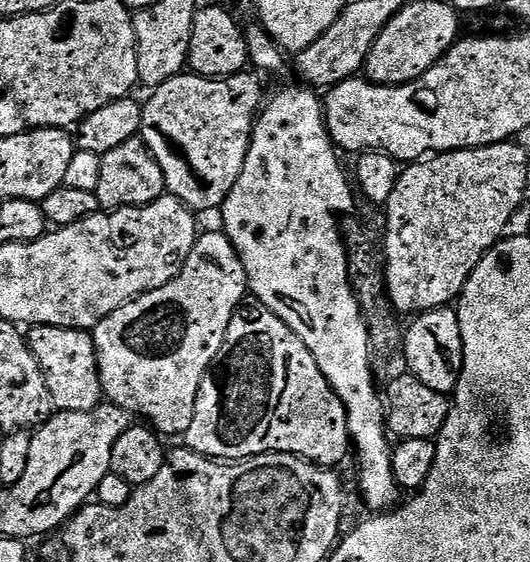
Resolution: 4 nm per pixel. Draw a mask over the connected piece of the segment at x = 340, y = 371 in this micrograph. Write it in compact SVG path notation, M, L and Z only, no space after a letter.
M289 86L286 90L279 91L270 102L268 99L262 105L253 124L253 135L249 138L249 147L247 148L247 156L243 160L243 168L239 172L231 192L220 207L219 215L221 214L221 222L225 225L223 233L226 239L231 243L231 246L233 242L234 252L241 257L245 278L249 281L254 296L262 302L258 303L268 313L279 316L279 320L283 320L283 324L287 324L287 328L291 328L291 332L295 332L295 336L299 336L299 340L309 349L311 356L315 356L315 364L323 372L327 384L333 389L334 396L345 405L345 419L349 422L349 440L355 454L357 450L357 478L361 481L361 494L365 497L366 504L370 506L370 511L385 512L396 507L399 502L397 499L399 487L391 472L391 438L385 425L383 398L379 393L378 383L373 377L373 363L369 352L369 329L364 316L361 314L361 306L357 303L357 297L353 294L353 285L349 282L349 257L345 251L345 239L341 237L339 218L333 215L333 202L349 202L352 200L353 194L349 191L349 182L345 179L340 164L337 163L338 151L335 149L331 141L330 131L327 129L326 111L325 114L321 111L321 102L313 95L316 93L312 89L297 86Z

